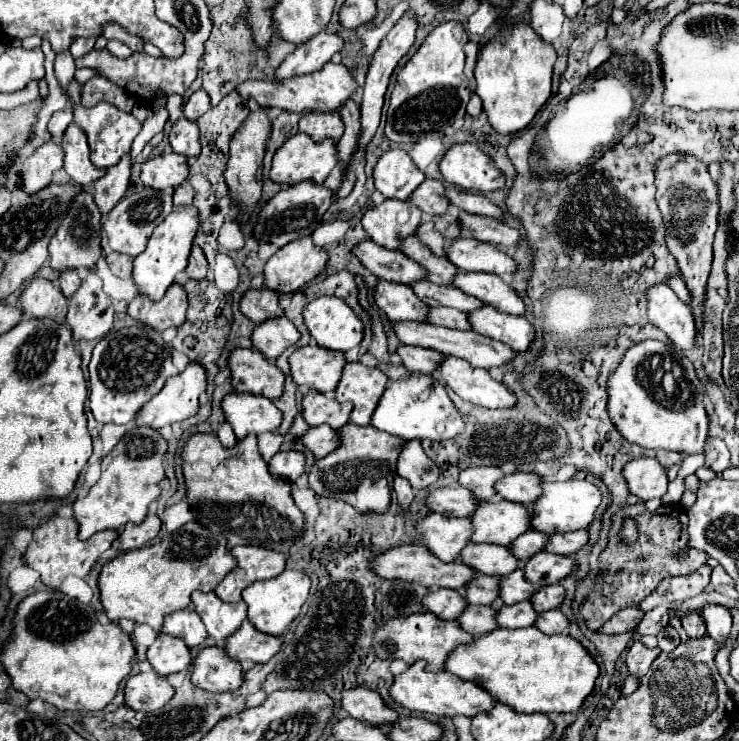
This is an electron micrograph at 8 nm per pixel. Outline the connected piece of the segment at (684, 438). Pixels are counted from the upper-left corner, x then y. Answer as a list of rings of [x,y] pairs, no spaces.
[[[646,340],[632,346],[618,370],[608,378],[608,412],[618,432],[642,448],[664,448],[680,454],[704,454],[708,440],[708,414],[704,410],[704,386],[698,380],[688,356],[670,344]]]

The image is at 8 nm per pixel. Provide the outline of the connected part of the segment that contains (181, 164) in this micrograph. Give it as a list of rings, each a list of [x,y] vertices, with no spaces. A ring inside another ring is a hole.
[[[160,154],[142,164],[142,182],[144,186],[150,186],[154,190],[164,188],[176,188],[180,182],[184,182],[188,176],[188,164],[186,158],[180,154]]]

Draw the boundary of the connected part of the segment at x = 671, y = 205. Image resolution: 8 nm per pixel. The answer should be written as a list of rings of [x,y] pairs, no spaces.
[[[666,156],[658,162],[656,188],[656,202],[666,222],[668,250],[678,260],[686,286],[692,292],[692,312],[700,330],[704,312],[704,288],[712,264],[712,242],[718,228],[718,186],[700,160],[690,156]]]

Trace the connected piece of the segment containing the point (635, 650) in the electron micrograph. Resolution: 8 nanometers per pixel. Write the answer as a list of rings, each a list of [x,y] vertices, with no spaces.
[[[634,642],[632,648],[628,650],[628,656],[626,656],[626,664],[628,664],[630,674],[636,674],[638,678],[644,676],[658,654],[660,654],[658,648],[646,648],[642,642]]]

